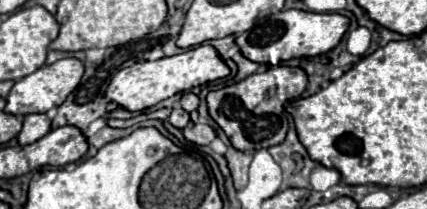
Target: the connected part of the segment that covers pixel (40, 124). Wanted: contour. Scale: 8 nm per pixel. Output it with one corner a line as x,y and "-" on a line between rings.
26,115
24,117
24,127
18,135
20,145
30,145
42,139
50,131
50,119
46,115

